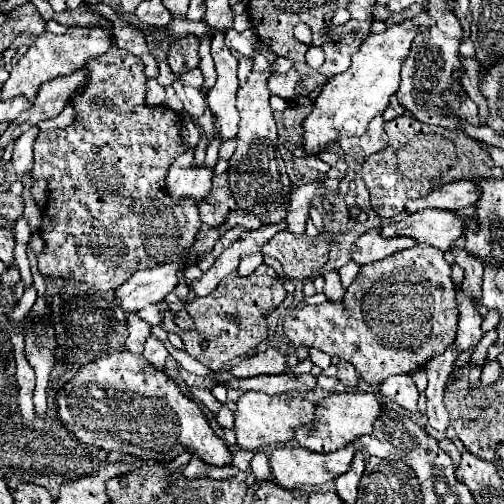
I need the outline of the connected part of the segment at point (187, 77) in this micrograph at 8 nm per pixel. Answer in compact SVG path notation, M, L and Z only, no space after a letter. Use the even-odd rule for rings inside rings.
M199 68L189 70L189 72L183 74L181 82L183 82L183 84L189 84L189 86L193 86L193 88L201 88L201 84L203 84L203 74L201 74Z

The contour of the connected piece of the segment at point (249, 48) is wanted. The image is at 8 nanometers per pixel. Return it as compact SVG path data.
M231 28L225 32L225 44L229 44L231 50L237 50L243 56L253 56L253 44L255 42L257 42L255 28L249 28L245 32L237 32Z

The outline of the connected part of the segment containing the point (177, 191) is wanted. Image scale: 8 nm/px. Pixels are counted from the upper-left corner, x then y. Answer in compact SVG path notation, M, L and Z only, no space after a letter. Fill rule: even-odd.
M189 148L169 168L165 188L175 202L179 202L185 196L193 196L197 202L201 202L209 194L213 168L207 168L205 164L195 168L193 156L195 156L195 148Z

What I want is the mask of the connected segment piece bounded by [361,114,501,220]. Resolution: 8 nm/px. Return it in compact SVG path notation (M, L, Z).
M409 114L385 122L383 128L389 136L387 146L375 156L369 156L361 168L361 176L371 192L371 206L381 218L395 218L403 212L409 198L427 196L441 184L467 178L477 180L481 176L501 178L501 168L493 164L489 152L479 140L469 138L463 132L417 122Z

